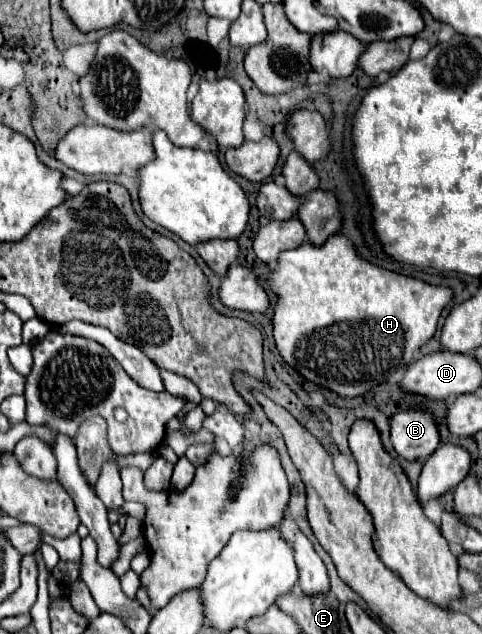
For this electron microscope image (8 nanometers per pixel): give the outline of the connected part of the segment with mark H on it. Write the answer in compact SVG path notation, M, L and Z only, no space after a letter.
M335 234L325 244L301 244L279 256L279 266L271 274L271 288L279 296L273 316L273 336L283 360L307 380L353 398L383 384L391 374L413 362L413 354L435 334L443 308L453 300L453 290L433 286L413 276L389 272L371 264L355 252L355 244L345 234Z

